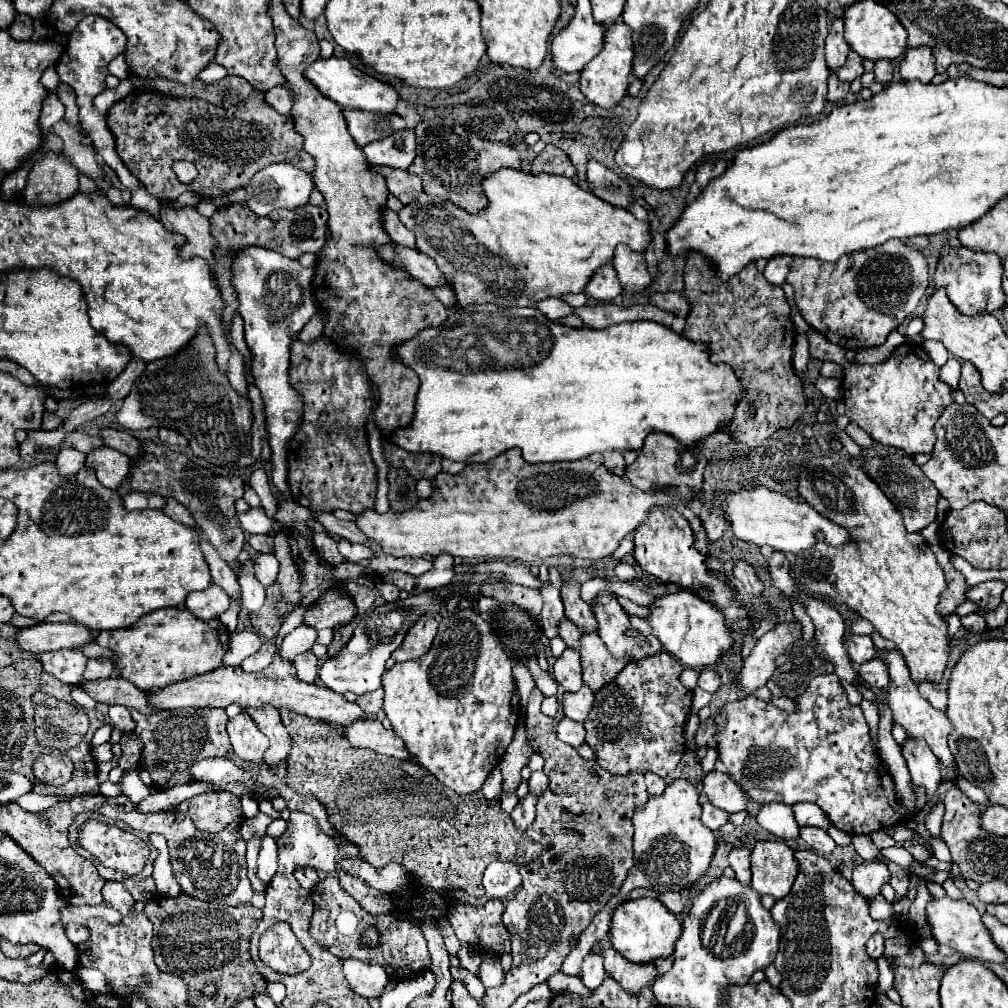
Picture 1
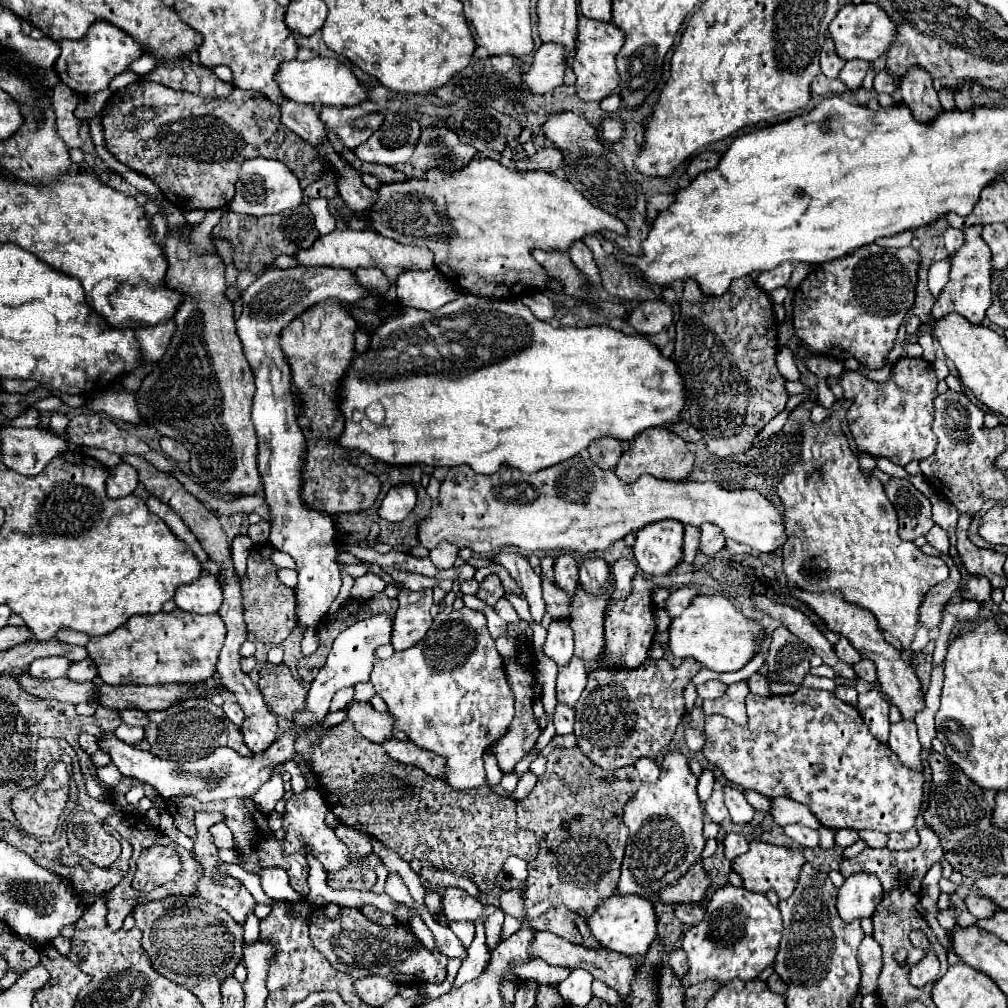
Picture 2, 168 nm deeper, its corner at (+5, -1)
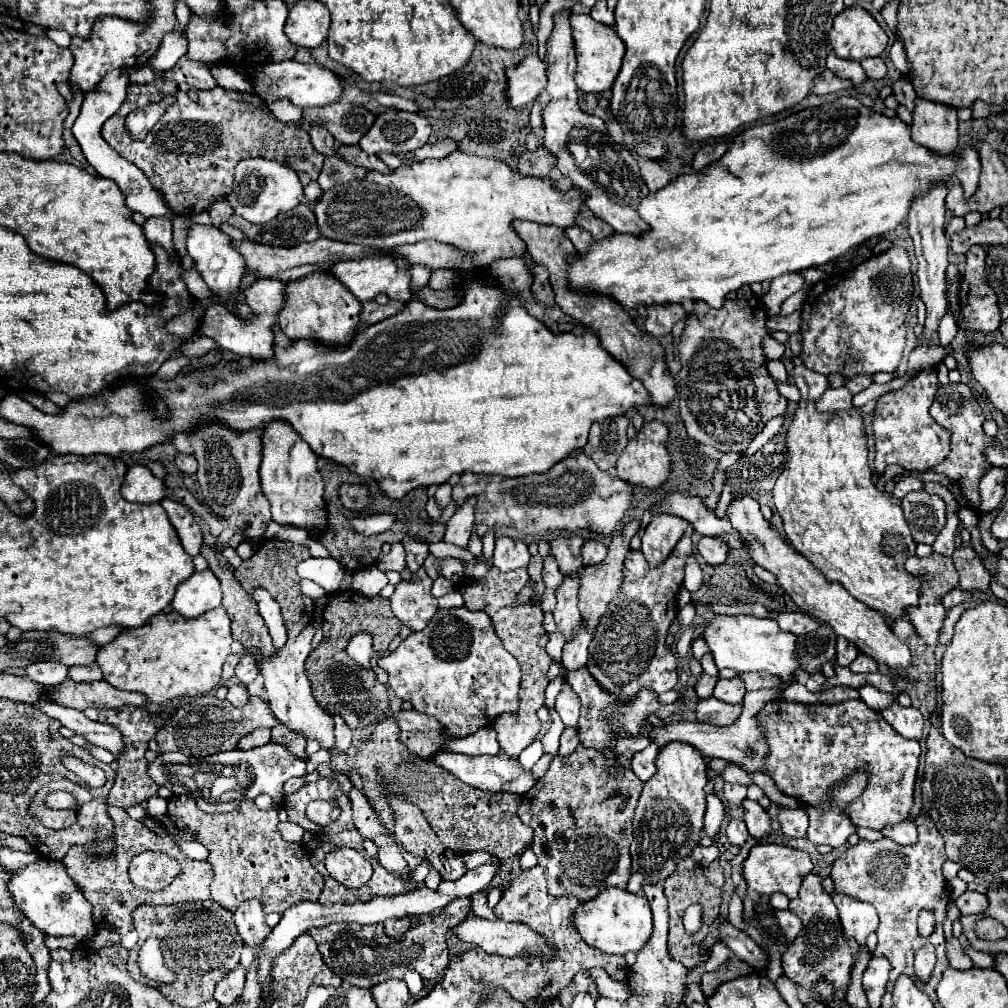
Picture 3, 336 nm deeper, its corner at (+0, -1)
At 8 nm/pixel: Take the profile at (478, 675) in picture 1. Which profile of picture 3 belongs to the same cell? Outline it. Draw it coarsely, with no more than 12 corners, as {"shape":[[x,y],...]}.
{"shape":[[438,607],[378,663],[456,739],[518,709],[482,611]]}

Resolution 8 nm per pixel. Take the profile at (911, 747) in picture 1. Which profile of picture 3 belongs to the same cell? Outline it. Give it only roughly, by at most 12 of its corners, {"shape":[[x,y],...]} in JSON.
{"shape":[[890,703],[882,717],[908,739],[922,737],[924,717],[914,707]]}

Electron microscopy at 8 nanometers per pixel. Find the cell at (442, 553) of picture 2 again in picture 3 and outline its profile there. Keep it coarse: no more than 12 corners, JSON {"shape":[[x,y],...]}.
{"shape":[[474,503],[460,505],[446,523],[446,543],[468,545]]}

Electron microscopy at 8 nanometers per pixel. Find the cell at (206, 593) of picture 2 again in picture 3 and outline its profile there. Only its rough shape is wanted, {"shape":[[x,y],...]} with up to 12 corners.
{"shape":[[210,569],[178,585],[172,609],[194,619],[218,607],[220,581]]}

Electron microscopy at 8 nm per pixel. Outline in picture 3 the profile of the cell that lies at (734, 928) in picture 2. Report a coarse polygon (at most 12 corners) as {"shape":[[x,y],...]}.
{"shape":[[774,911],[784,937],[792,941],[802,921],[790,911]]}

